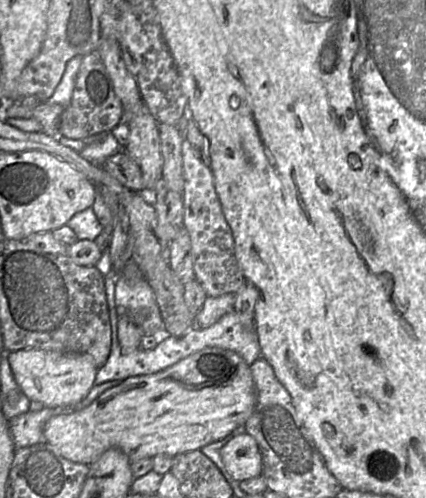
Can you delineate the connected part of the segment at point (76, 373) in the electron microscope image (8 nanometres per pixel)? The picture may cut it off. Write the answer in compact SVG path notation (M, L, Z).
M28 348L9 352L7 359L14 380L22 392L31 401L41 402L47 408L75 405L83 400L95 385L95 377L98 368L89 355Z

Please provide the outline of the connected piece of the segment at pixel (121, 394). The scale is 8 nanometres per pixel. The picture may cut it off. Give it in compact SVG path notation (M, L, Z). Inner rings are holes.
M207 347L159 372L129 377L98 396L86 408L70 414L51 417L45 424L46 442L60 454L76 463L91 465L108 449L118 448L132 461L154 458L158 454L171 457L221 440L243 427L256 403L256 389L250 366L231 350Z

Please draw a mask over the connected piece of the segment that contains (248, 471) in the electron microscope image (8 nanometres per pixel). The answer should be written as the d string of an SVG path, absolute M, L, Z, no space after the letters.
M248 433L233 437L221 450L222 462L236 481L262 475L262 454L256 440Z

